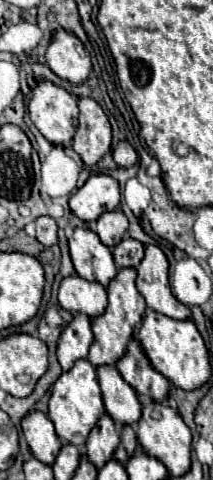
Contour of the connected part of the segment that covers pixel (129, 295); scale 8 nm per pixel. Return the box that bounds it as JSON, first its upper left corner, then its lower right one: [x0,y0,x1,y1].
[89,267,147,367]

